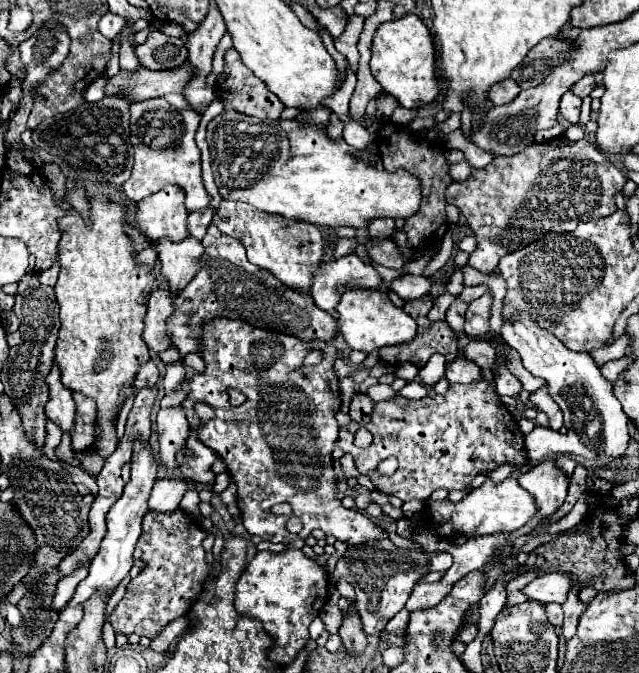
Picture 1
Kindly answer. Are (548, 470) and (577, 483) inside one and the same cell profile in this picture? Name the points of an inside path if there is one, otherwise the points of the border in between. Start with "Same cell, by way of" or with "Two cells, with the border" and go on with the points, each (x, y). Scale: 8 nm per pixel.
Two cells, with the border (546, 521), (565, 503), (566, 497), (568, 496), (570, 482), (569, 476)

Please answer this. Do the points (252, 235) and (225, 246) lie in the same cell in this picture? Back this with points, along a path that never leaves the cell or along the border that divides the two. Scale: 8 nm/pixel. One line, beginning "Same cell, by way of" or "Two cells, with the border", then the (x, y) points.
Two cells, with the border (213, 222), (224, 235), (229, 235), (244, 244), (250, 263), (269, 271), (274, 277), (282, 281), (284, 285), (307, 294)

